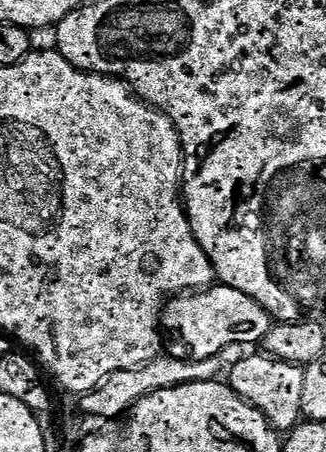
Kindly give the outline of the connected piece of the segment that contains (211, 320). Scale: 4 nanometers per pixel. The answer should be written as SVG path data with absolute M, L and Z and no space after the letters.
M211 286L167 300L162 309L161 329L169 355L182 360L202 360L219 357L228 343L261 345L271 323L268 310L248 298L248 294L225 286Z

